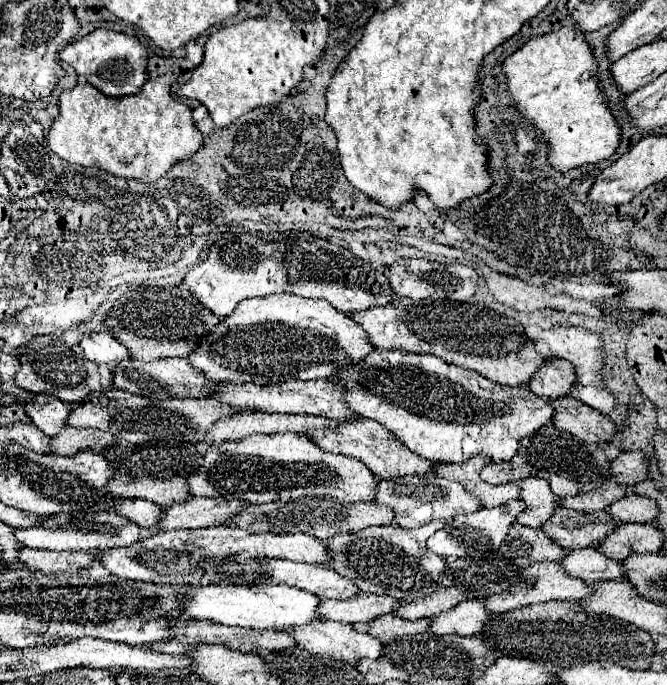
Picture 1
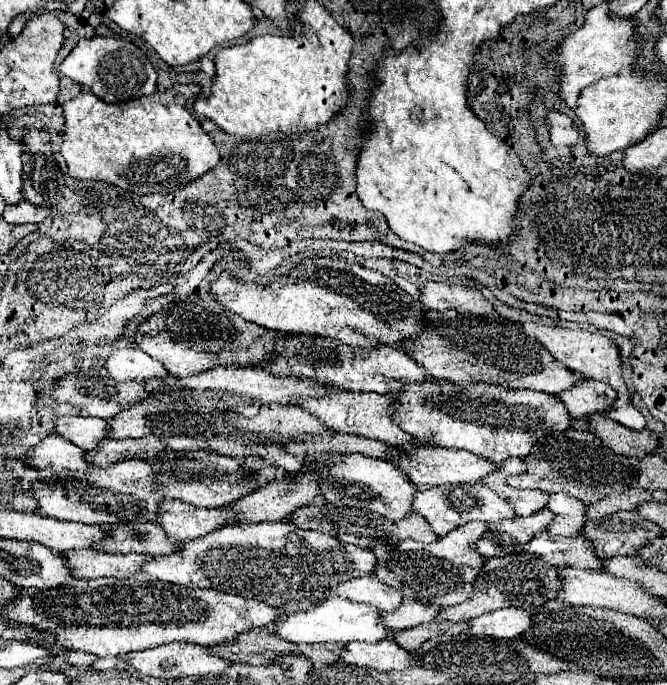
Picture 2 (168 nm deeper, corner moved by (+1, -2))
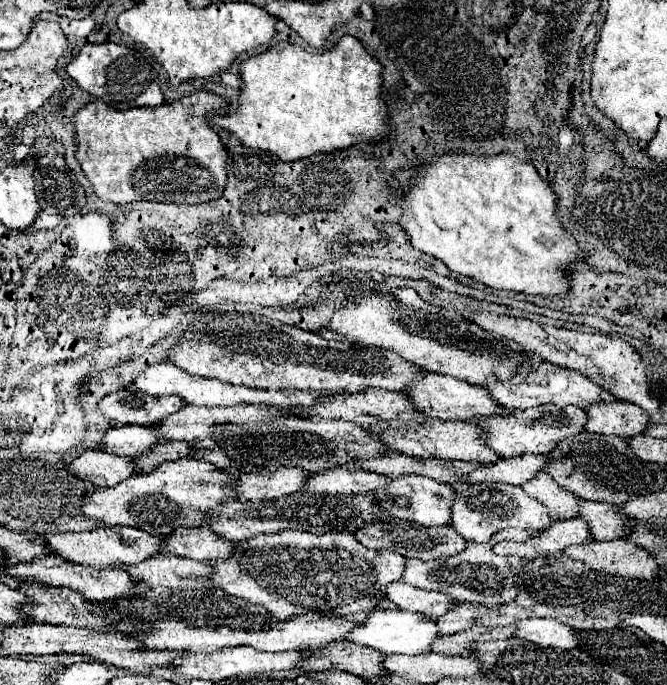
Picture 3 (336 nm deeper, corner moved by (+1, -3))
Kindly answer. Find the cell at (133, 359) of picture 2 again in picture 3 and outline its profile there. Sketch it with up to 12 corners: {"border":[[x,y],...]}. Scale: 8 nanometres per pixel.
{"border":[[162,361],[134,377],[150,395],[194,405],[300,405],[318,393],[248,389]]}

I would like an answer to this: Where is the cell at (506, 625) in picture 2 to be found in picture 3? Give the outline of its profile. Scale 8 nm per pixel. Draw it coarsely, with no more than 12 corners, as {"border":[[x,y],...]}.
{"border":[[522,619],[514,637],[574,649],[572,627],[554,619]]}

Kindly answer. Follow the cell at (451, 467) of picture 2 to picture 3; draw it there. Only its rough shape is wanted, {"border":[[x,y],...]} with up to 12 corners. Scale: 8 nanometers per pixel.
{"border":[[520,455],[480,465],[464,483],[522,485],[546,459]]}

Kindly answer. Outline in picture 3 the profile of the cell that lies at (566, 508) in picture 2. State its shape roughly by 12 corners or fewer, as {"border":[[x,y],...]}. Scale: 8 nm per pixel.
{"border":[[580,501],[580,517],[598,541],[626,533],[618,505]]}

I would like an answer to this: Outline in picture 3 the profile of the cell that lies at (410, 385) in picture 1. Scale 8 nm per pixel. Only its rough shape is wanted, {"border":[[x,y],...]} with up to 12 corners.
{"border":[[580,407],[472,419],[500,457],[544,455],[584,429]]}

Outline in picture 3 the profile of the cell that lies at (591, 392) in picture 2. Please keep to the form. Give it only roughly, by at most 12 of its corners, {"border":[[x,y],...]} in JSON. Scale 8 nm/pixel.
{"border":[[628,401],[584,409],[586,431],[630,439],[648,415]]}

